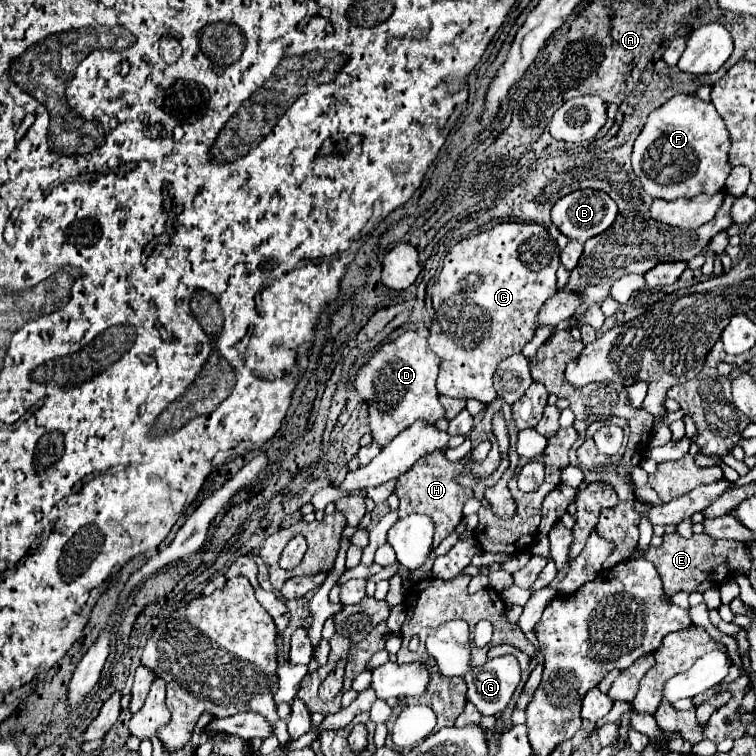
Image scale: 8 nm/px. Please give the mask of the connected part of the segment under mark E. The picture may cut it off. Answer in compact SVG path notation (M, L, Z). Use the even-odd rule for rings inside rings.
M665 534L663 544L657 550L647 548L647 552L633 552L633 556L643 556L655 564L663 580L665 598L671 598L677 592L703 592L707 588L719 586L725 578L733 576L735 570L747 572L751 566L749 550L743 542L725 542L715 540L707 534L695 534L693 538L681 538L679 534Z

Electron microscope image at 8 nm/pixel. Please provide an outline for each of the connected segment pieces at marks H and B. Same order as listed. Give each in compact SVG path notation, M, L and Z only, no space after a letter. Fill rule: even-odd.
M495 400L495 404L487 404L485 408L485 418L483 422L479 422L473 430L471 430L471 442L473 444L479 444L481 440L491 440L491 452L489 456L481 462L481 464L467 464L467 460L461 460L461 462L449 462L445 452L443 450L435 450L435 452L429 452L425 454L421 460L417 460L411 470L407 470L403 476L399 476L397 480L397 488L395 488L395 494L399 496L399 516L405 516L407 512L417 512L417 514L427 514L433 524L435 524L435 536L433 536L433 544L437 546L449 532L455 530L455 526L461 522L463 518L463 506L467 502L467 498L473 496L473 488L467 488L467 486L461 486L457 482L457 476L461 474L473 474L475 478L489 478L497 466L501 464L501 452L499 452L499 442L497 442L497 436L493 434L493 426L491 426L491 418L501 412L503 418L505 418L505 424L507 424L507 430L509 430L509 450L508 459L510 462L509 468L515 468L519 460L519 455L516 452L516 441L519 430L515 428L512 419L512 408L503 400Z
M575 190L551 210L553 224L571 240L585 242L605 232L617 216L617 206L607 192L599 190Z

